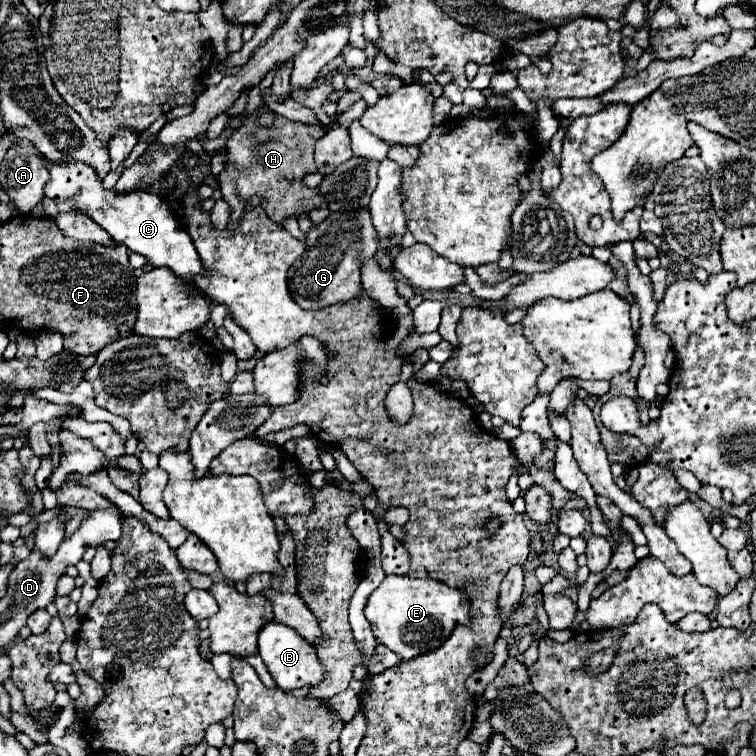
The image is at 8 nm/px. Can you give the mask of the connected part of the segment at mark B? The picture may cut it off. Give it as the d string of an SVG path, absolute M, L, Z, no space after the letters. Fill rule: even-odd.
M268 621L260 635L258 635L258 653L262 661L266 663L272 679L282 687L284 691L292 691L304 685L316 685L322 679L322 665L318 663L316 649L302 639L294 629L278 623L278 621Z

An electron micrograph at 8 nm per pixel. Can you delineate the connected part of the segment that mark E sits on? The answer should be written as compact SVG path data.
M386 575L364 607L364 615L378 643L386 645L402 659L412 659L442 645L454 625L470 623L468 611L470 601L460 589L452 589L436 579L414 579L408 575Z

